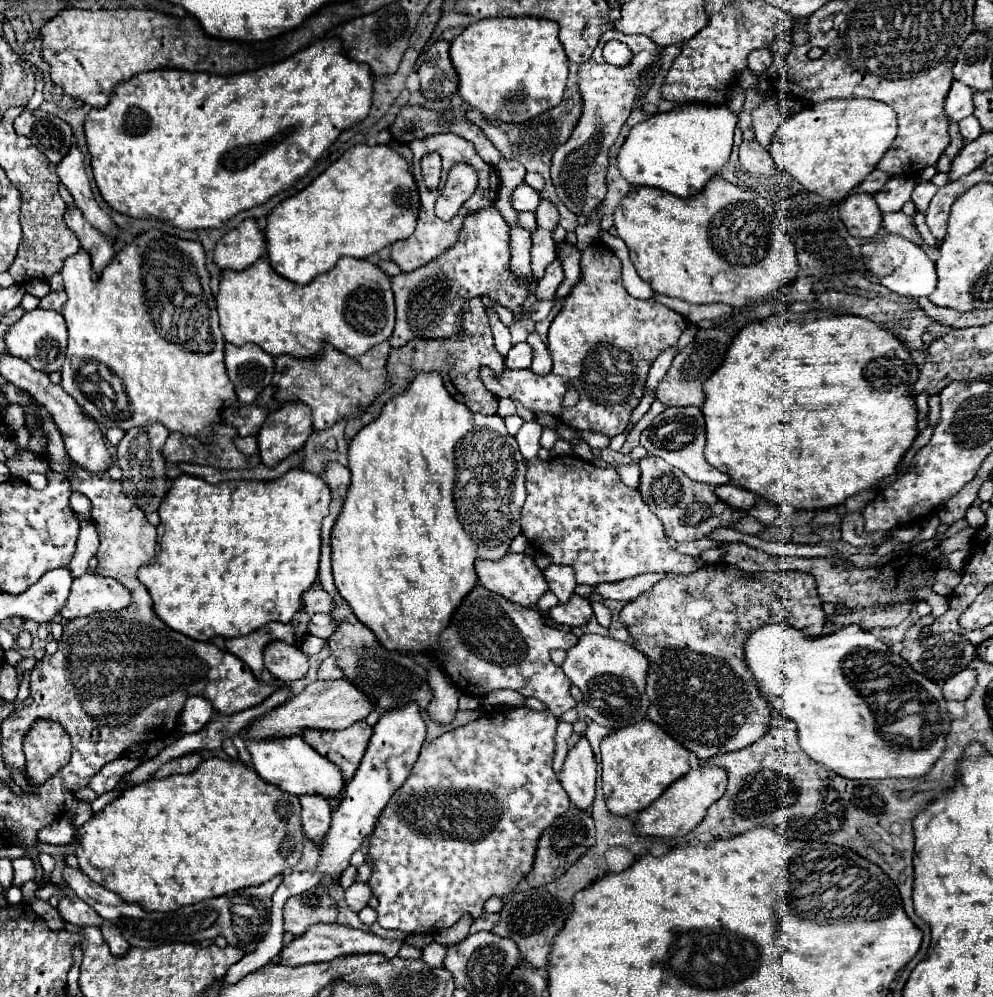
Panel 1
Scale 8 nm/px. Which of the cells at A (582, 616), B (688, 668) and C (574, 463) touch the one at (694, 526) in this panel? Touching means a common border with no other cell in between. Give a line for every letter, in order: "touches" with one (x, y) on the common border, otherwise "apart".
A: apart
B: apart
C: touches (653, 512)

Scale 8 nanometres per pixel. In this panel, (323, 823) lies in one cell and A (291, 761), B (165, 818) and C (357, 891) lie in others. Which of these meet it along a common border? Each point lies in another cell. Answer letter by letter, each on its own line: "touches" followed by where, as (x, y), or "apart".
A: touches (316, 794)
B: touches (300, 818)
C: apart

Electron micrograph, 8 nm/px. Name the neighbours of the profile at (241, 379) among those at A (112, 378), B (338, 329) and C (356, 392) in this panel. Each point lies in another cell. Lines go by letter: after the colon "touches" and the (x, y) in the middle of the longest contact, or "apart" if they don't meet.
A: touches (227, 372)
B: touches (253, 343)
C: touches (273, 370)

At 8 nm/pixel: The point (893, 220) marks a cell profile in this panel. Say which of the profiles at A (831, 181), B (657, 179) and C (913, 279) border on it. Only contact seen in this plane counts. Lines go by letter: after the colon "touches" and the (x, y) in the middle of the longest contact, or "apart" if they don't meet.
A: apart
B: apart
C: touches (904, 238)

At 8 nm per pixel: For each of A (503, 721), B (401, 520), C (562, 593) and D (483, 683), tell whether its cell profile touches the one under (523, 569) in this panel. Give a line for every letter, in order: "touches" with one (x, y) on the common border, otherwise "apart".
A: apart
B: touches (487, 559)
C: touches (545, 581)
D: touches (504, 596)

